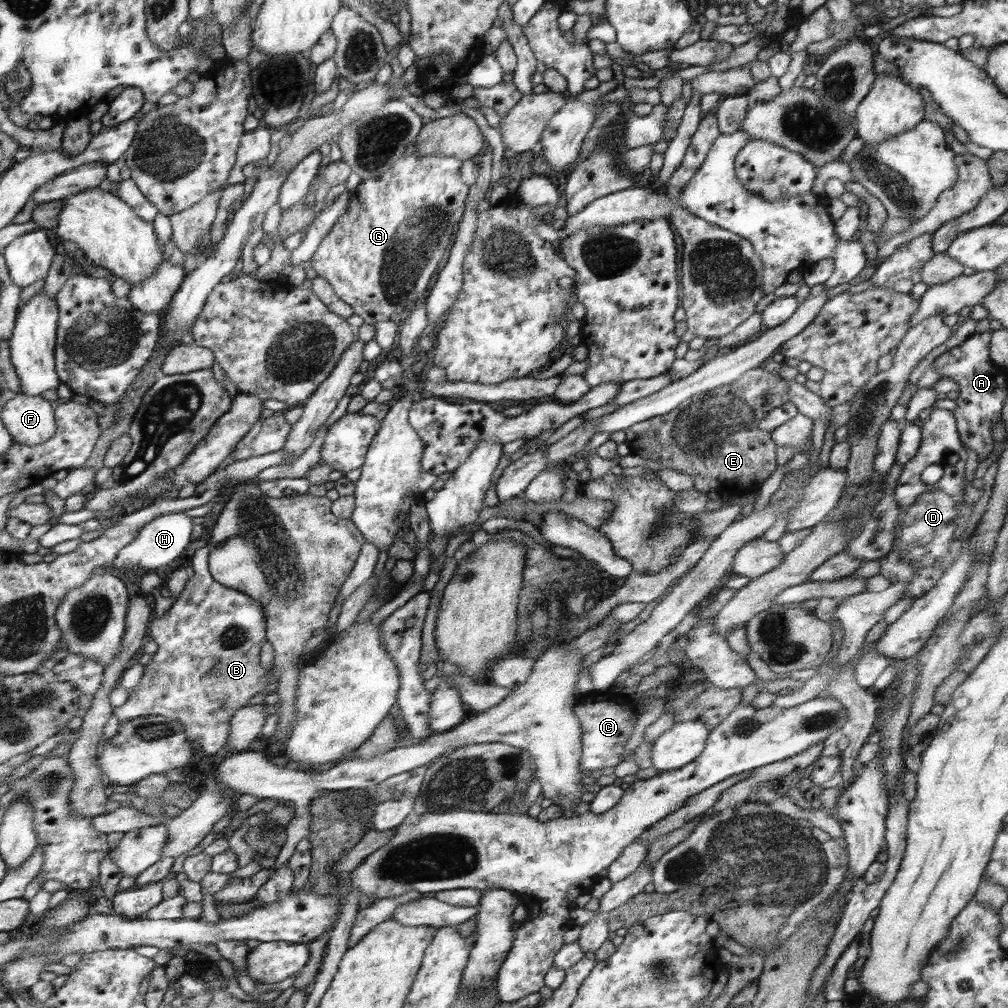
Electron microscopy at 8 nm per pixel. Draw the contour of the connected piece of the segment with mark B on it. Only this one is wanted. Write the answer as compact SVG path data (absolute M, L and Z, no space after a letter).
M209 547L196 549L190 565L194 576L188 578L186 588L174 599L169 611L162 617L150 618L148 633L152 635L152 661L144 666L142 682L129 691L128 701L113 710L120 722L138 716L160 716L183 725L186 737L198 743L206 756L216 755L229 739L230 720L236 710L268 685L267 670L260 666L260 644L264 640L266 620L262 604L238 589L223 585L212 577L208 565Z

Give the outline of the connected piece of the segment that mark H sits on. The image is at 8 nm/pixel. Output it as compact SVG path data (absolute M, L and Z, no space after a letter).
M186 511L158 516L157 519L150 521L146 526L142 527L140 534L132 543L122 548L110 567L118 568L121 572L135 571L138 568L144 568L147 572L154 570L167 572L176 564L176 558L190 544L192 526L194 526L194 522L186 514Z

